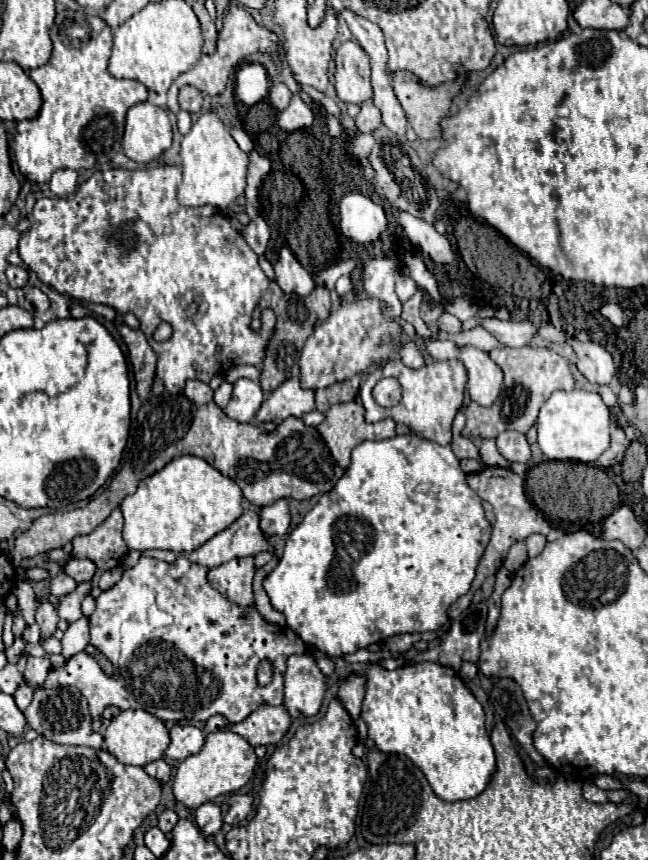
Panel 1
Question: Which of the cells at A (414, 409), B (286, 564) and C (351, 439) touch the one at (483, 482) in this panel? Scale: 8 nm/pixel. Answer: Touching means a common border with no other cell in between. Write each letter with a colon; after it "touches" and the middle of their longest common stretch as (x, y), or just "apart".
A: apart
B: touches (473, 577)
C: apart

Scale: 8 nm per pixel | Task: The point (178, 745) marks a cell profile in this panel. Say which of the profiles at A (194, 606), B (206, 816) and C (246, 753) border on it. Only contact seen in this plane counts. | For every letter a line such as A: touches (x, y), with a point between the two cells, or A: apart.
A: touches (186, 723)
B: apart
C: touches (194, 754)

